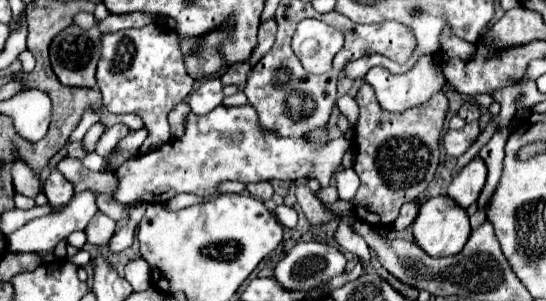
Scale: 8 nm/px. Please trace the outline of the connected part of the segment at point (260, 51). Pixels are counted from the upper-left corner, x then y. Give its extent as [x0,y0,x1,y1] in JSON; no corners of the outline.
[250,18,278,66]

